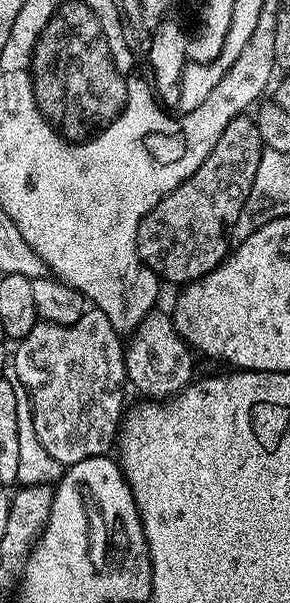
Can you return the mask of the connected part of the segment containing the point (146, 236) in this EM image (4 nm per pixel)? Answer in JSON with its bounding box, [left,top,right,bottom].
[137,115,263,287]

